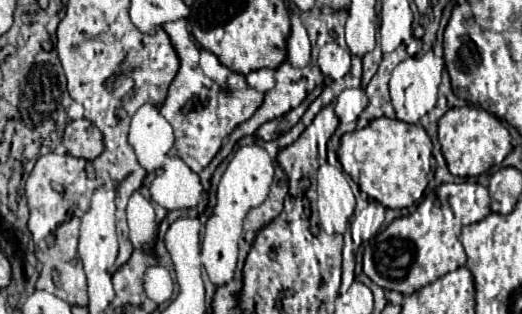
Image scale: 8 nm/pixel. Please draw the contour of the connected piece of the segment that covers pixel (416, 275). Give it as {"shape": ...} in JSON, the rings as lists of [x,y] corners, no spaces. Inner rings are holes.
{"shape":[[[477,182],[443,183],[417,205],[415,213],[395,219],[385,231],[369,241],[363,257],[365,275],[385,291],[411,295],[435,279],[465,265],[465,251],[459,243],[463,225],[477,223],[491,213],[488,189]]]}

